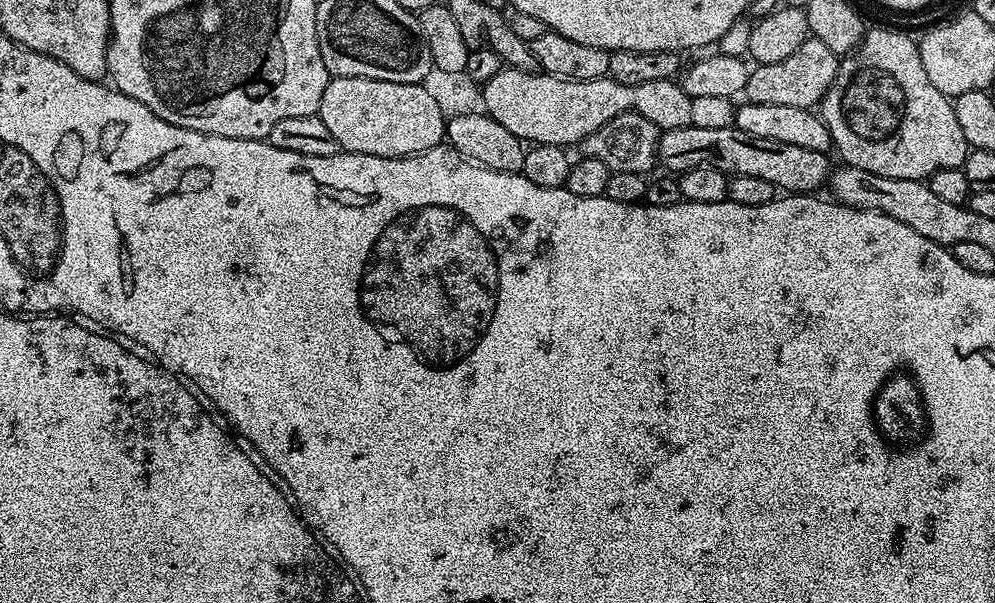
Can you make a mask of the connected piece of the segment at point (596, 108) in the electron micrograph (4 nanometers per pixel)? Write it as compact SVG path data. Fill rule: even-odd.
M501 67L494 78L482 86L484 92L483 111L502 122L510 134L532 144L579 145L590 134L594 134L606 122L620 112L642 114L661 130L687 128L690 125L690 102L692 101L676 80L642 82L642 86L626 86L611 78L574 82L554 78L540 72L523 72L517 68Z

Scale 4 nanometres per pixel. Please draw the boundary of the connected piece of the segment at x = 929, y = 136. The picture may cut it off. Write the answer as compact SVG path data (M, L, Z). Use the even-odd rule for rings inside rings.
M872 28L865 31L864 39L860 41L858 47L853 48L840 60L840 69L836 71L834 82L830 90L824 95L824 99L818 105L819 115L832 135L832 148L841 156L844 164L854 166L858 170L866 170L870 174L878 174L882 178L906 178L907 180L927 181L929 176L933 176L938 170L947 168L963 168L964 160L969 154L969 146L966 137L962 135L962 129L958 127L958 118L954 118L952 100L942 94L942 90L937 90L930 82L930 77L926 74L926 69L922 66L920 57L920 46L915 39L911 40L904 32L899 32L896 28Z

